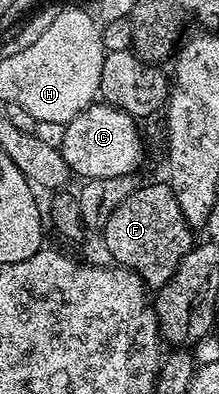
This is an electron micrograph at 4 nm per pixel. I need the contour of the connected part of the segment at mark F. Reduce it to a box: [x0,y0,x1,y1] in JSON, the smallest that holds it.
[102,182,194,289]

